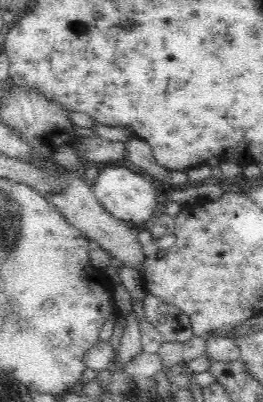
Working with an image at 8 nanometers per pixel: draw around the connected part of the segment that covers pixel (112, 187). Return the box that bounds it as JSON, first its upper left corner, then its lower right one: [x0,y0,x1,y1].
[89,165,158,224]

